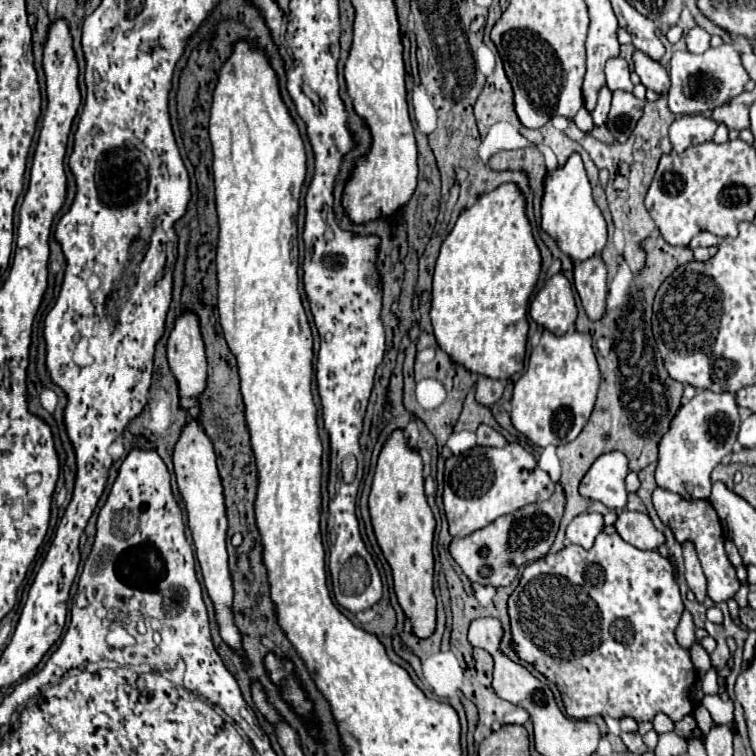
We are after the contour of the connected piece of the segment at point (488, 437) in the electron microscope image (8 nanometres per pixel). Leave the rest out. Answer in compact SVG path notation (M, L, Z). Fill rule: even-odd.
M479 425L479 429L477 429L477 445L483 445L483 447L503 447L505 443L507 443L507 439L499 431L495 431L489 425Z

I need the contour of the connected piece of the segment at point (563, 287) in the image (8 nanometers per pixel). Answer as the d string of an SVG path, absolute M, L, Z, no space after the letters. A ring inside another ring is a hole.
M563 273L553 275L535 295L529 313L541 327L549 329L551 333L567 333L567 329L577 319L577 307L569 279Z

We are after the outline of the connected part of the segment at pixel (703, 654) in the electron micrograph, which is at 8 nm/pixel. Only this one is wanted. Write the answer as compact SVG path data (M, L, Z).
M695 641L695 643L693 643L693 647L691 647L691 661L693 661L695 669L699 671L699 677L703 677L703 675L711 669L709 653L699 645L699 641Z

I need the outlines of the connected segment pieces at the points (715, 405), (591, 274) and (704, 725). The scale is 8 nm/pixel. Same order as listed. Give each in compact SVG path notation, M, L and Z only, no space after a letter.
M699 389L697 395L681 405L669 431L659 443L659 463L655 471L657 485L665 491L677 493L683 499L709 499L711 471L727 455L731 455L739 433L739 413L735 393L713 393Z
M591 257L583 263L577 263L573 279L587 317L599 321L605 315L605 299L607 299L607 269L603 259Z
M697 705L697 709L695 709L695 721L697 721L699 729L701 729L701 731L707 735L707 731L711 729L711 723L713 723L713 719L711 719L709 711L707 711L703 705Z

